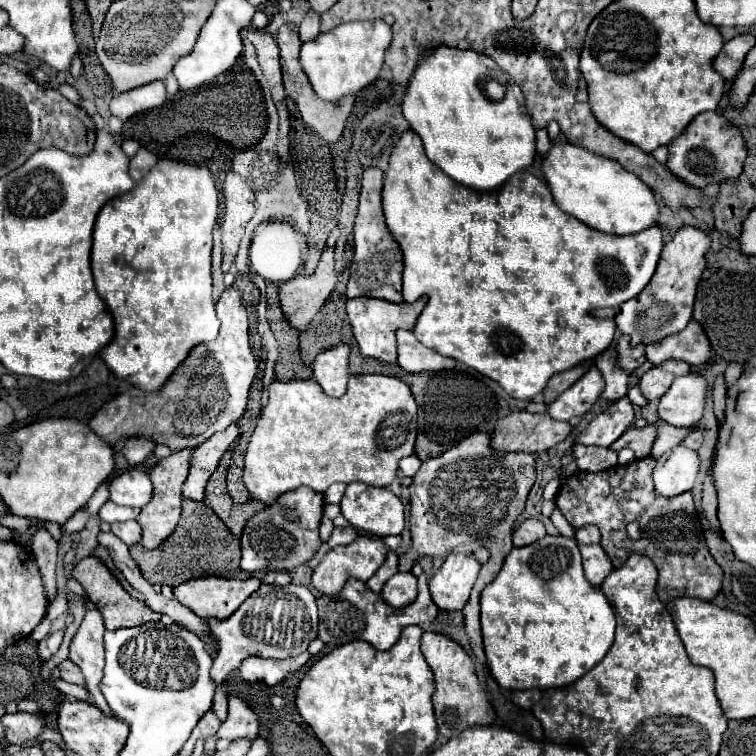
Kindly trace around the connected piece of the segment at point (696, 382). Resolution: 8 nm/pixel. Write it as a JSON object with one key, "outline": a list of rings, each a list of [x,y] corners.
{"outline":[[[698,372],[676,378],[670,390],[660,398],[658,416],[672,426],[694,426],[704,412],[704,396],[708,392],[706,380]]]}

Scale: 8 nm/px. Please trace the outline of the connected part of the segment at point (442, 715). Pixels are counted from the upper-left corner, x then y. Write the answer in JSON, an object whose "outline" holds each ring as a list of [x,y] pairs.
{"outline":[[[424,632],[422,654],[436,676],[436,692],[432,696],[432,702],[434,702],[438,732],[444,738],[454,738],[454,736],[462,734],[464,728],[470,728],[470,726],[486,726],[486,724],[494,722],[496,712],[494,712],[492,704],[488,702],[484,688],[478,682],[470,656],[462,650],[460,644],[456,644],[454,640],[446,638],[442,634]]]}

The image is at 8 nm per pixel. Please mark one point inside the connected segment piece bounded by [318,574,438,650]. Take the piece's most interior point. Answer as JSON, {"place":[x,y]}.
{"place":[356,613]}

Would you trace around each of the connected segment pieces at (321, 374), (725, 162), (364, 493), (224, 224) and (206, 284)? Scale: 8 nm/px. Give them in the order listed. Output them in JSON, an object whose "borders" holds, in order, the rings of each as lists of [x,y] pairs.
{"borders":[[[[340,344],[320,352],[314,360],[314,366],[312,366],[314,378],[328,396],[340,398],[346,392],[346,384],[350,378],[348,352],[350,352],[350,346]]],[[[718,112],[698,114],[684,130],[684,134],[668,146],[668,152],[668,170],[672,170],[676,178],[698,190],[708,184],[720,184],[728,178],[738,178],[746,160],[746,146],[740,130],[736,126],[730,126]]],[[[352,482],[346,486],[346,492],[340,500],[340,512],[354,528],[364,530],[368,534],[376,534],[376,536],[400,534],[404,530],[404,522],[406,522],[402,502],[388,488],[368,486],[364,482]]],[[[228,172],[224,180],[224,216],[220,222],[224,260],[234,260],[238,244],[244,236],[244,228],[254,216],[254,192],[234,172]]],[[[162,158],[138,184],[132,192],[118,196],[110,200],[98,214],[96,224],[94,224],[92,248],[91,248],[91,269],[94,272],[94,284],[100,294],[100,298],[108,304],[110,314],[114,318],[114,338],[100,350],[100,358],[104,364],[114,372],[118,378],[128,380],[132,386],[144,390],[144,392],[156,392],[160,390],[170,374],[186,360],[190,350],[202,342],[214,340],[218,336],[220,322],[216,318],[214,310],[214,300],[212,300],[212,276],[210,276],[210,252],[212,252],[212,230],[218,218],[218,190],[214,186],[214,178],[206,166],[196,166],[196,164],[182,164],[176,160]]]]}

